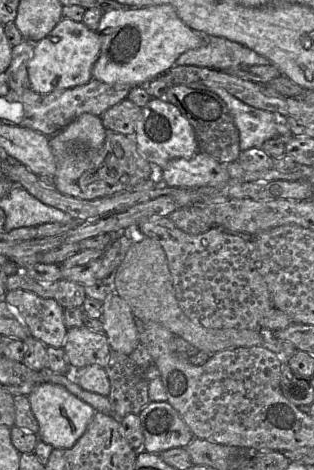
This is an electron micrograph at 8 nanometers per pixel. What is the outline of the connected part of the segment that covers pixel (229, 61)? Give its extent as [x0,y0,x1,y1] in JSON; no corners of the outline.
[176,36,270,70]

